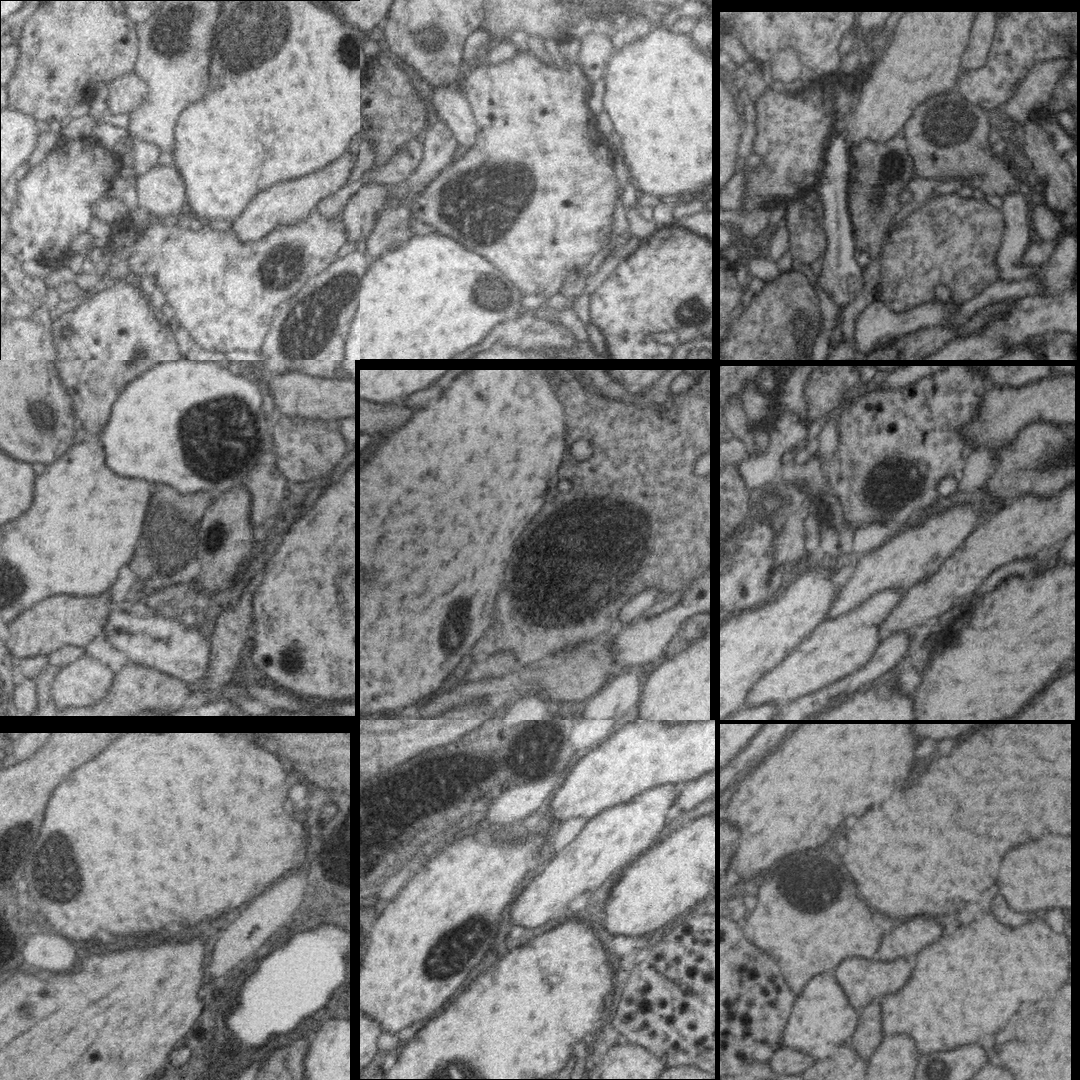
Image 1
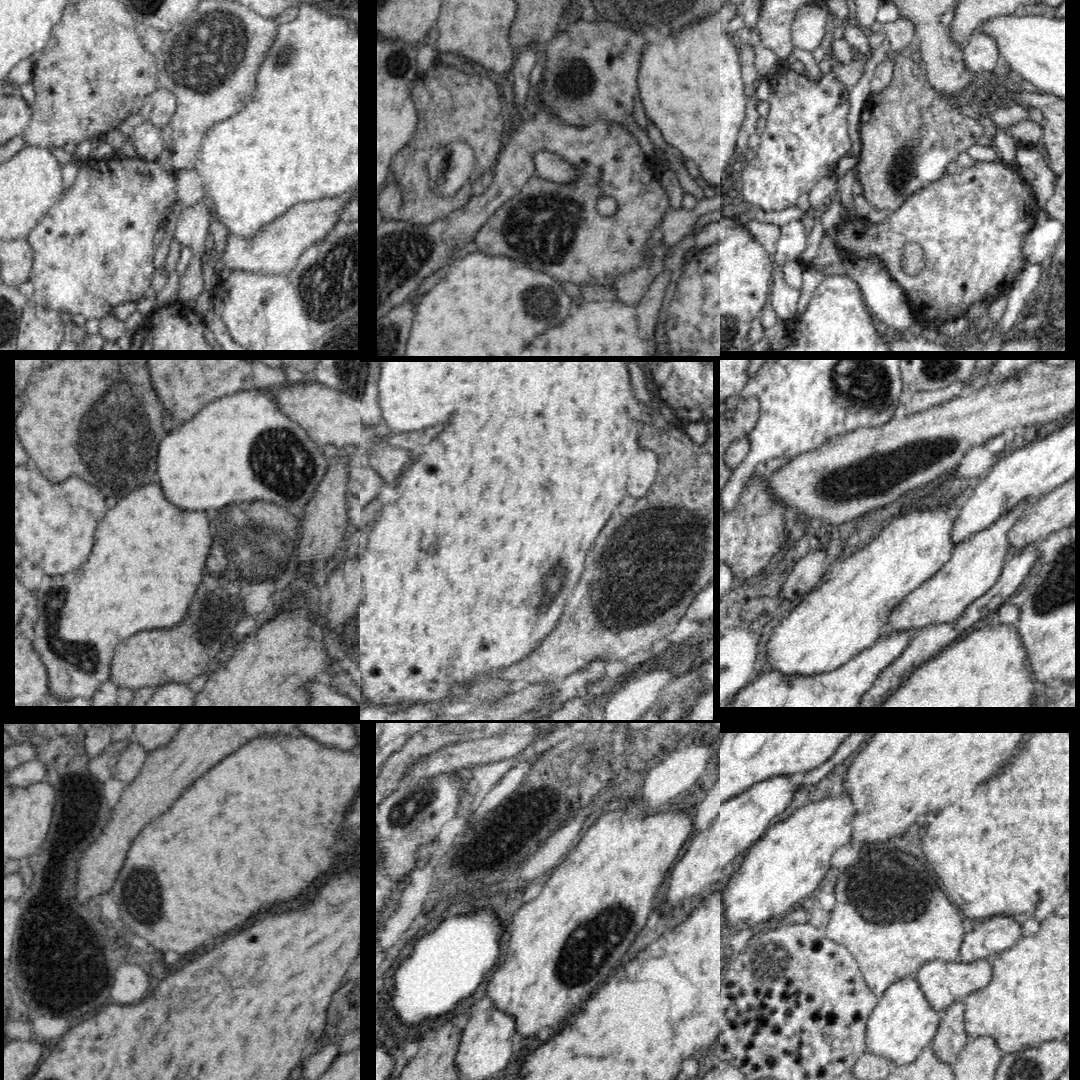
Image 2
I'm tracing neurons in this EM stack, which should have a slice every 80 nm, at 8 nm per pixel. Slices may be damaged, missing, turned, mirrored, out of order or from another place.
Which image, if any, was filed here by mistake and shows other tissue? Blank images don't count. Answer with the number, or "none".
none

